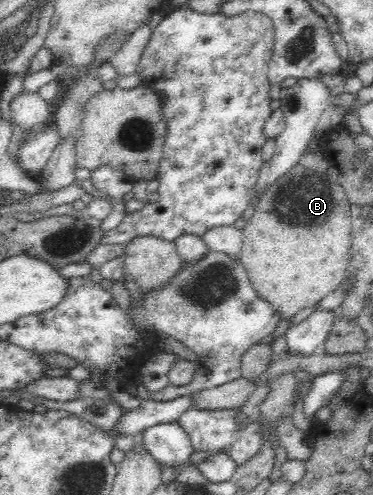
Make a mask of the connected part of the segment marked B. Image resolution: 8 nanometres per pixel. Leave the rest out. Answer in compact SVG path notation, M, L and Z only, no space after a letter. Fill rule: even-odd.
M298 163L293 167L285 176L279 177L279 179L274 183L268 186L264 191L261 202L253 214L253 218L247 222L247 225L242 230L243 234L243 244L241 248L241 253L239 261L241 265L247 270L248 277L252 282L253 288L257 293L257 296L261 299L267 301L269 305L273 306L273 310L277 311L277 314L280 316L280 320L289 321L299 310L307 308L307 306L315 306L317 302L321 299L324 299L325 296L335 292L339 285L346 278L348 273L348 265L350 264L350 241L352 239L352 230L355 226L355 221L351 218L350 214L350 201L345 195L344 189L339 184L334 184L327 179L325 173L318 173L305 166Z

